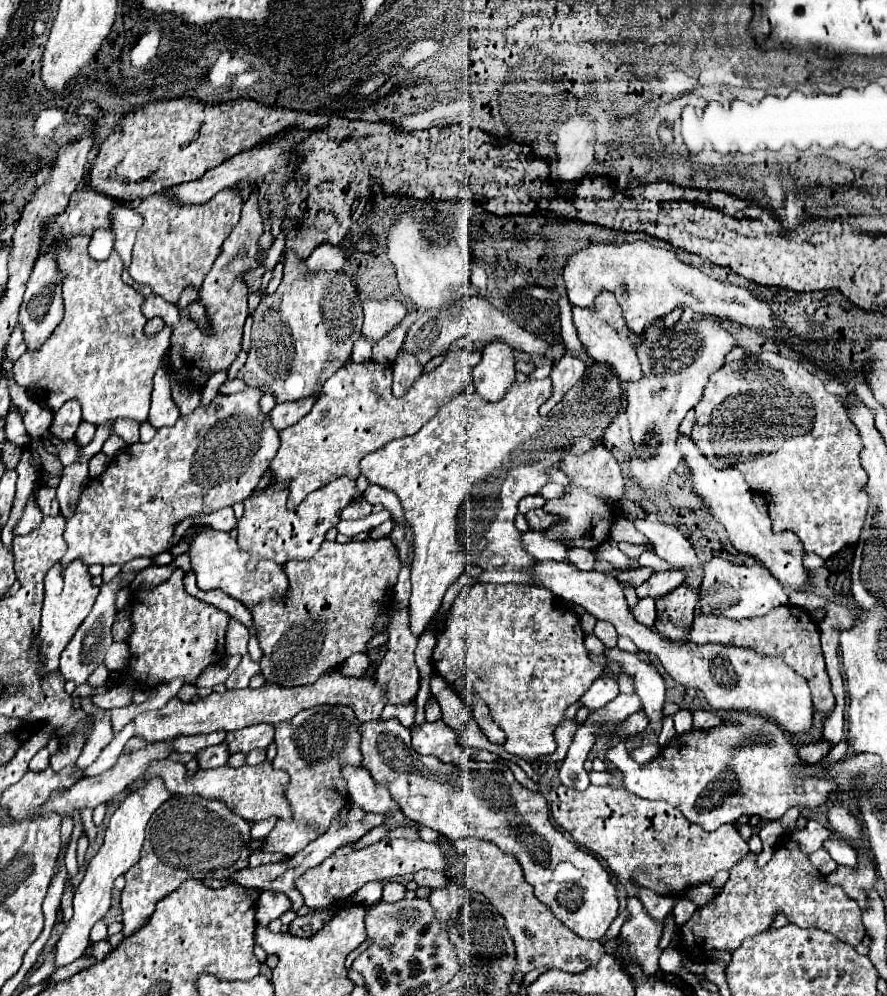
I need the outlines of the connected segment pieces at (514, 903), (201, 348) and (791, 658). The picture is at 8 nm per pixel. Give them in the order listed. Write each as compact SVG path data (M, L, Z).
M462 838L452 840L448 846L454 848L456 858L464 864L464 874L460 878L460 884L468 890L484 894L490 904L504 916L506 928L516 944L518 964L520 972L528 974L532 968L558 968L570 974L582 974L588 970L588 966L596 966L600 958L604 956L604 946L600 940L582 940L578 934L568 930L554 914L544 906L544 902L538 902L532 894L532 886L524 880L522 868L516 862L514 856L504 854L498 846L480 840L480 838Z
M250 194L242 208L242 218L234 226L232 234L226 238L220 256L216 258L212 270L204 278L198 290L198 302L206 308L208 314L208 328L198 326L194 318L186 318L180 310L166 302L164 298L152 294L144 302L146 316L160 316L168 328L172 328L170 348L168 348L168 368L174 376L182 378L184 382L200 388L208 382L208 378L216 372L230 368L230 364L238 358L242 350L242 326L248 316L248 294L250 290L244 286L244 270L252 266L260 266L260 236L264 234L264 220L258 214L258 198Z
M780 606L770 610L762 618L744 618L744 620L728 620L716 616L696 616L690 632L690 642L702 646L708 642L724 644L724 646L744 646L746 650L756 650L764 656L782 658L796 674L804 676L812 690L812 702L816 712L832 712L834 710L834 694L830 690L830 678L826 674L824 654L820 646L820 632L816 622L796 606Z

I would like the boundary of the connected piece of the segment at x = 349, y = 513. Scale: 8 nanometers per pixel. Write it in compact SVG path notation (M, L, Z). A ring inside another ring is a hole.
M360 498L340 512L340 520L358 520L358 518L368 516L370 512L372 512L372 506L364 498Z

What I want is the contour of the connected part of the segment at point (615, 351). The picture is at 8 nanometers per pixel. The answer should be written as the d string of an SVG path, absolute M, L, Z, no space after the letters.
M602 292L600 298L596 300L596 308L594 310L586 310L586 308L572 308L572 318L574 324L578 328L578 338L584 344L586 352L596 360L602 362L606 366L610 366L610 370L618 376L618 380L622 382L636 382L640 378L644 378L644 372L640 368L640 360L636 354L636 342L638 336L632 334L622 318L620 306L616 304L616 298L610 292Z

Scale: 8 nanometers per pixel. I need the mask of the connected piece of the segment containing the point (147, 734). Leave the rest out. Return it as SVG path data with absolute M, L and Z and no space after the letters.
M340 672L330 676L320 676L314 684L308 686L296 686L296 688L284 688L278 684L264 684L256 690L244 688L244 690L226 690L224 694L212 692L206 698L200 698L196 702L180 702L178 698L172 698L164 708L142 712L136 716L136 736L146 738L148 742L156 740L172 740L176 736L190 736L190 734L210 734L214 730L240 730L244 726L254 724L272 724L292 720L300 710L312 708L318 704L348 704L354 708L356 718L360 722L372 722L380 718L380 712L384 708L384 692L376 686L376 680L372 678L348 678Z

